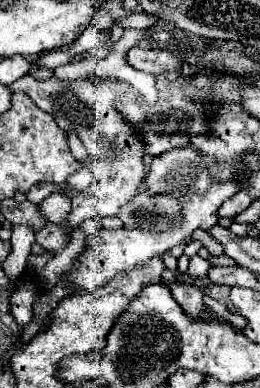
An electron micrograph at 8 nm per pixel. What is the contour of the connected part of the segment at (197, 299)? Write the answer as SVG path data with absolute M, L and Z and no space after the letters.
M171 282L169 288L173 298L183 306L183 310L191 318L203 316L203 292L199 286L187 284L187 282Z

